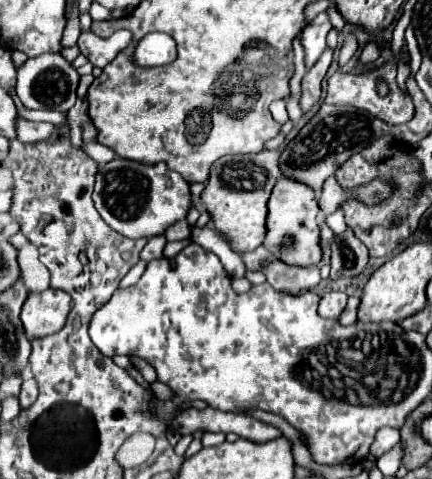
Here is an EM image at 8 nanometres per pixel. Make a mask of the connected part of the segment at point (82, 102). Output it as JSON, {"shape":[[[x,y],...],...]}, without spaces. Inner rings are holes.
{"shape":[[[78,98],[76,106],[68,110],[68,124],[70,124],[70,140],[76,148],[82,148],[82,124],[88,122],[88,106],[86,98]]]}

